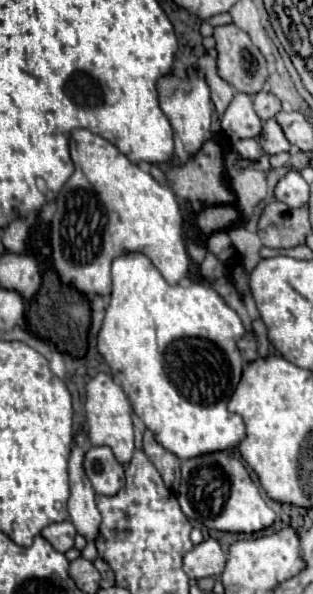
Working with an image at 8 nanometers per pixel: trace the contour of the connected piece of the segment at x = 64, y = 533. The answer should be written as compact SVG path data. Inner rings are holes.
M69 520L65 522L57 522L57 524L49 524L47 528L43 528L41 536L57 550L57 552L67 552L69 548L73 548L73 540L75 540L75 528Z

